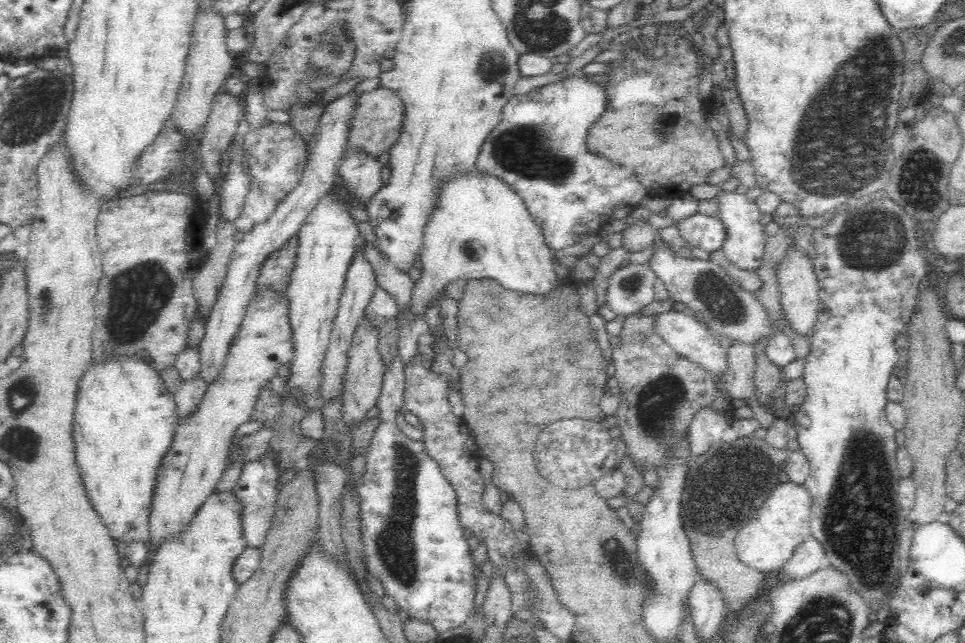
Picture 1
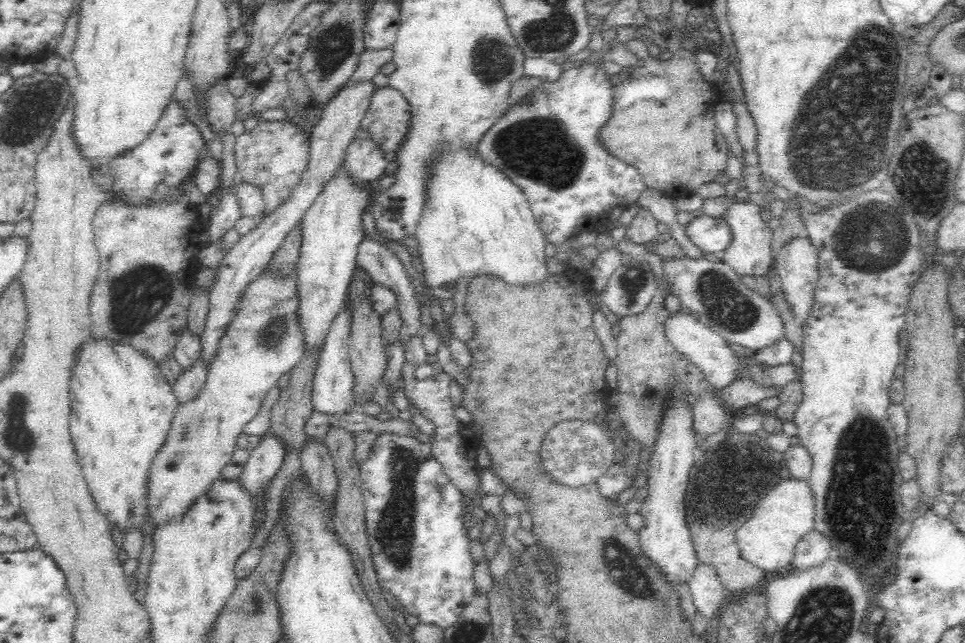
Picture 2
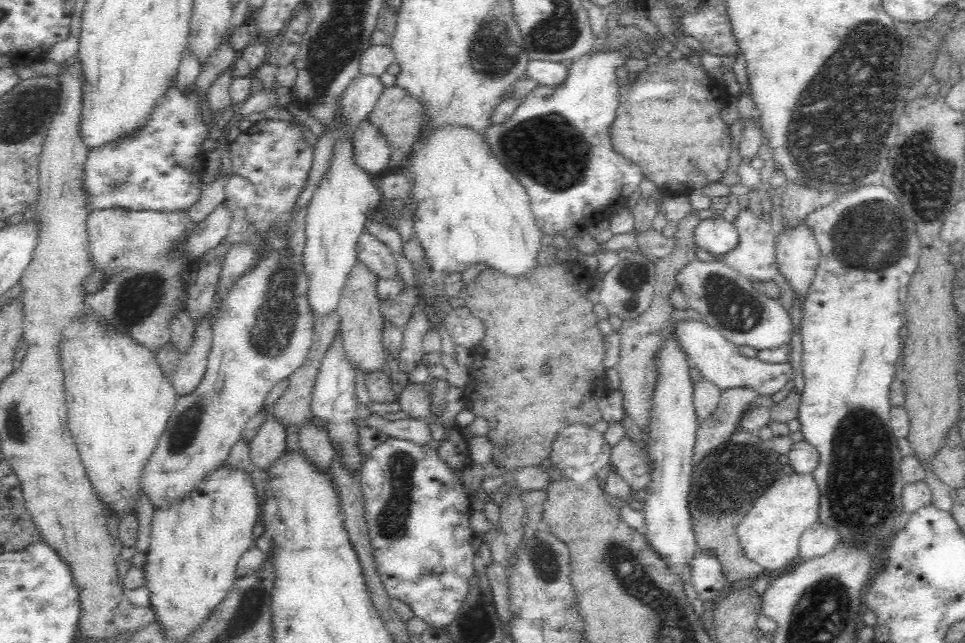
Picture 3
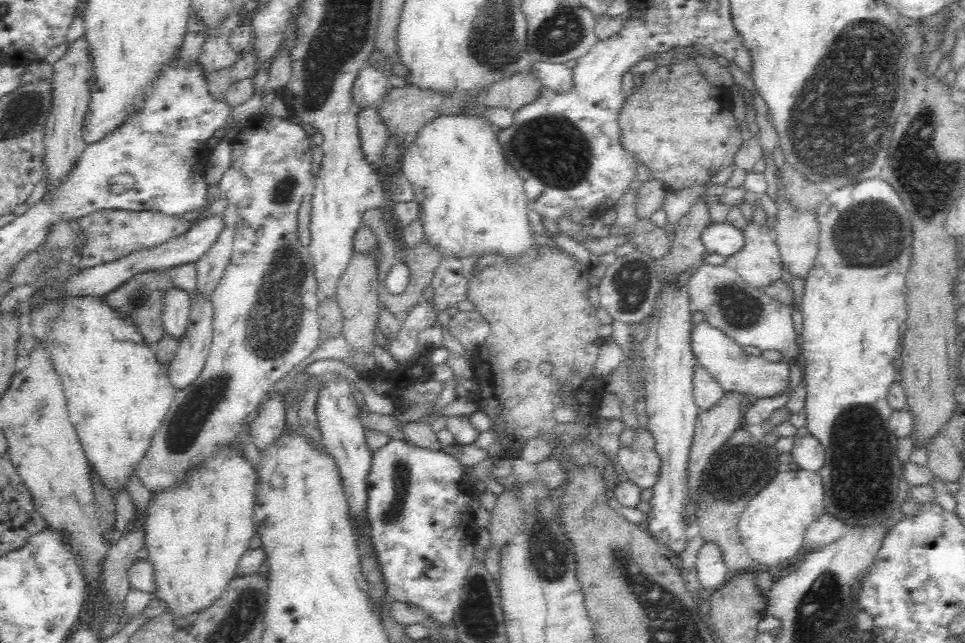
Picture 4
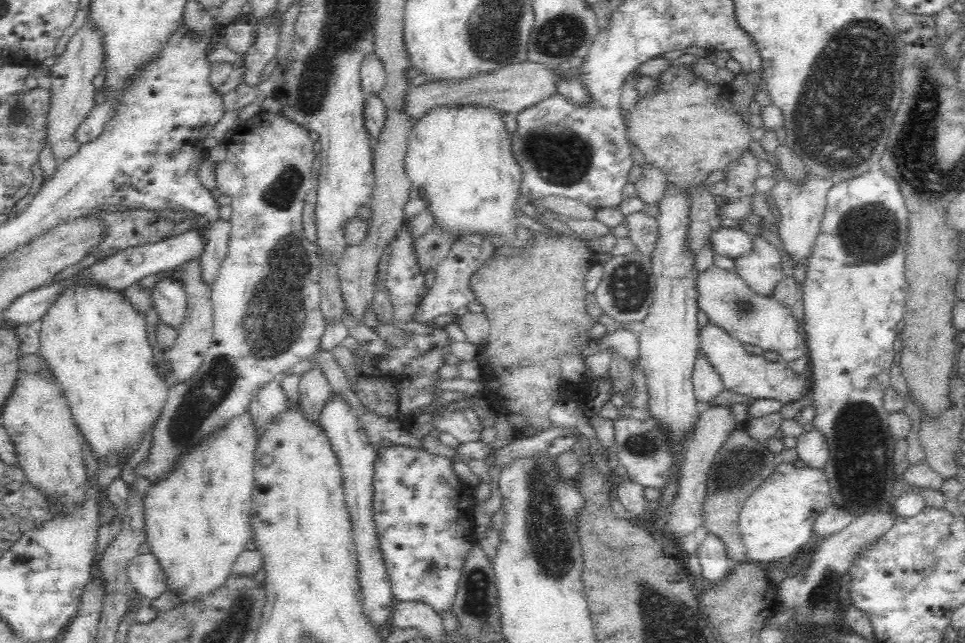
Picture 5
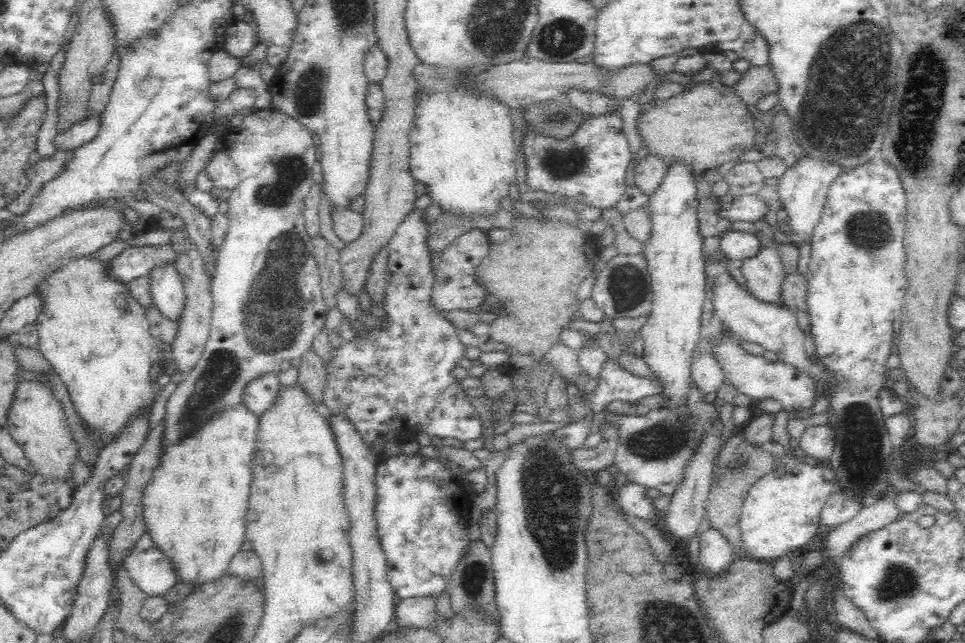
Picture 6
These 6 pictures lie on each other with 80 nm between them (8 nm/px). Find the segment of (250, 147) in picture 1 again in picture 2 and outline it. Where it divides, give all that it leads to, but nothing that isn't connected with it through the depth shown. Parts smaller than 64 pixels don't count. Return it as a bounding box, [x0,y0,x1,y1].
[234,119,310,224]

